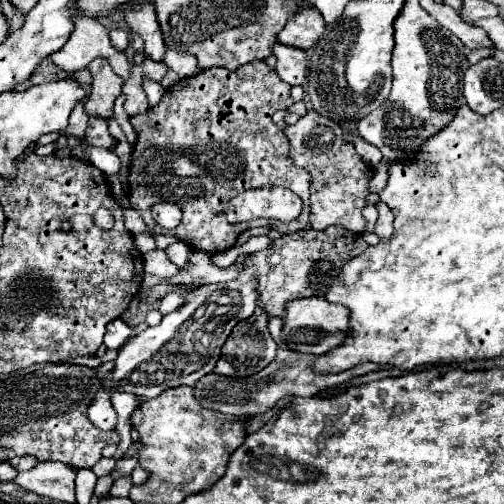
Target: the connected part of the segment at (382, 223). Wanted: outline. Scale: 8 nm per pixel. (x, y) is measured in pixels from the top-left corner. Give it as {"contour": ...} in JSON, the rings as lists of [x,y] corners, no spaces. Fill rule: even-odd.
{"contour":[[[378,219],[374,233],[376,233],[380,239],[390,239],[390,237],[392,237],[392,231],[394,231],[394,225],[390,223],[390,219]]]}

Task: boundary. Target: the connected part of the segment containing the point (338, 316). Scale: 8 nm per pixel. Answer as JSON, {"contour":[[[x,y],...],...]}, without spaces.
{"contour":[[[308,297],[290,301],[286,305],[286,317],[284,317],[284,337],[288,347],[294,347],[302,353],[314,353],[314,355],[326,355],[330,349],[340,347],[348,337],[350,331],[350,311],[342,305],[328,303],[324,297]]]}

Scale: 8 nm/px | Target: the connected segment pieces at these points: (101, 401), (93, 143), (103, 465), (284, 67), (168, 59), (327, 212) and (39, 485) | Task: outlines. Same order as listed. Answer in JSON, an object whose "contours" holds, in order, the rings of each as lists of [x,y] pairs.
{"contours":[[[[104,385],[104,389],[98,393],[98,399],[94,399],[92,407],[88,409],[90,421],[98,427],[98,429],[114,429],[116,427],[116,415],[110,403],[110,393],[108,393],[108,385]]],[[[90,117],[90,121],[88,121],[84,143],[90,147],[104,147],[110,151],[114,151],[118,145],[118,141],[108,133],[108,121],[96,119],[96,117]]],[[[103,457],[96,465],[92,467],[92,471],[99,478],[108,475],[115,468],[116,460],[114,458]]],[[[274,45],[274,55],[278,59],[276,73],[280,75],[282,81],[290,85],[302,85],[306,81],[306,53],[296,47],[288,45]]],[[[168,49],[166,55],[164,55],[164,63],[170,69],[174,69],[180,77],[192,77],[192,75],[196,75],[200,71],[196,57],[190,55],[190,53],[178,53],[178,51]]],[[[308,111],[304,117],[300,117],[294,125],[286,125],[284,133],[290,139],[292,145],[292,159],[294,163],[298,163],[300,167],[308,169],[308,173],[312,175],[312,183],[310,183],[310,225],[316,231],[322,231],[330,225],[342,225],[344,229],[350,229],[354,233],[364,233],[366,227],[366,219],[362,217],[362,209],[368,205],[368,183],[372,179],[372,167],[368,163],[364,163],[364,159],[356,153],[352,143],[346,143],[342,137],[342,129],[338,123],[332,121],[320,121],[322,117],[318,117],[316,111]]],[[[42,461],[30,471],[18,471],[14,483],[26,491],[64,501],[76,503],[74,491],[74,472],[59,461]]]]}

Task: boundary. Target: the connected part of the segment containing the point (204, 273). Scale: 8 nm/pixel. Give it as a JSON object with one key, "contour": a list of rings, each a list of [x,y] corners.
{"contour":[[[192,251],[188,265],[184,269],[180,269],[180,273],[176,277],[162,281],[152,291],[140,293],[138,297],[152,303],[156,299],[162,299],[162,295],[174,287],[190,287],[196,283],[226,283],[226,281],[236,279],[238,273],[242,273],[242,267],[244,267],[244,263],[234,263],[228,269],[218,269],[216,265],[212,265],[210,255],[206,255],[202,251]]]}

